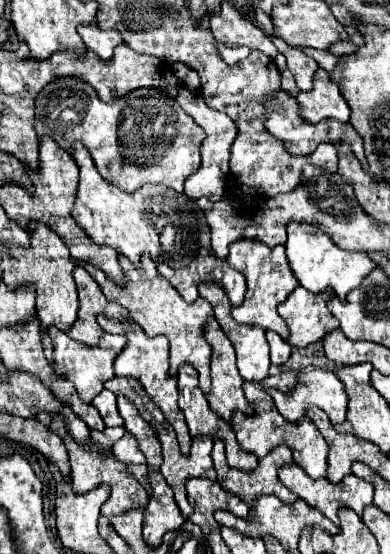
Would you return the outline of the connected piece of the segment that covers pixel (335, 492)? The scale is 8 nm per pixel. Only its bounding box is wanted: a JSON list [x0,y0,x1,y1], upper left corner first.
[279,463,373,527]

